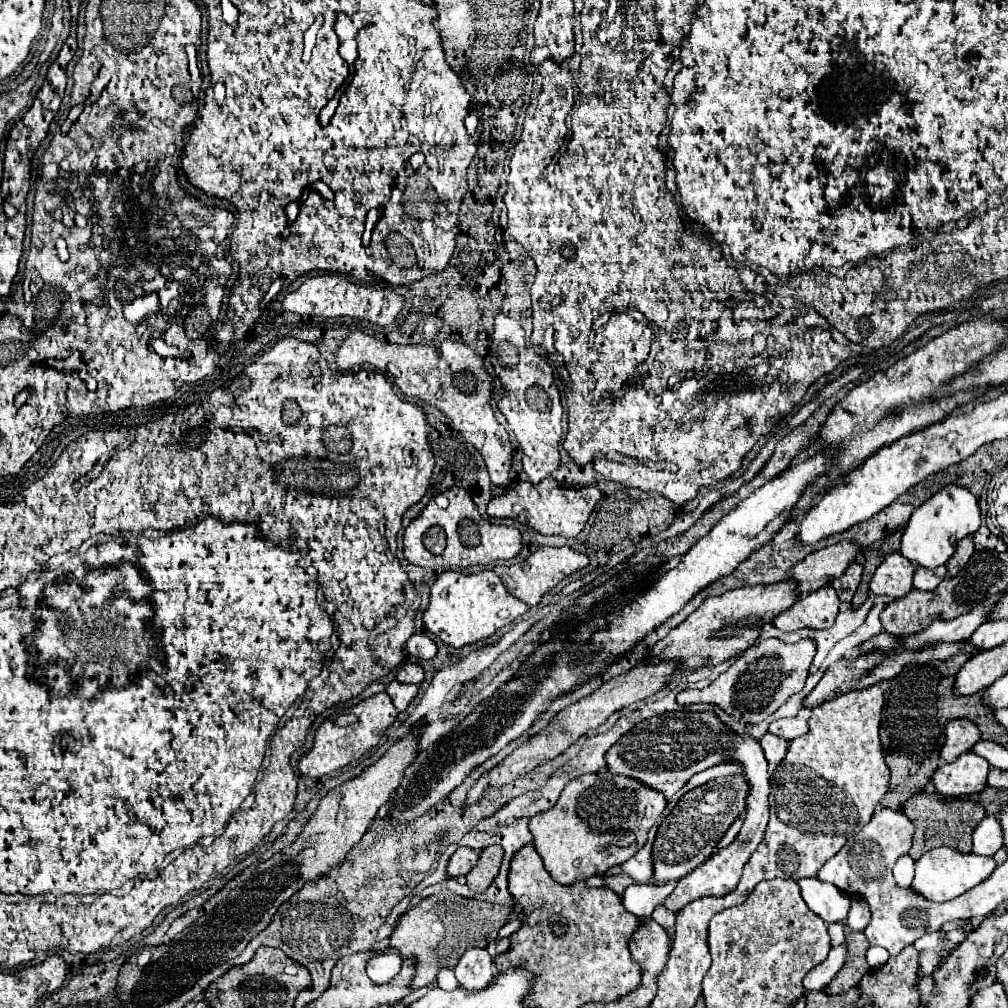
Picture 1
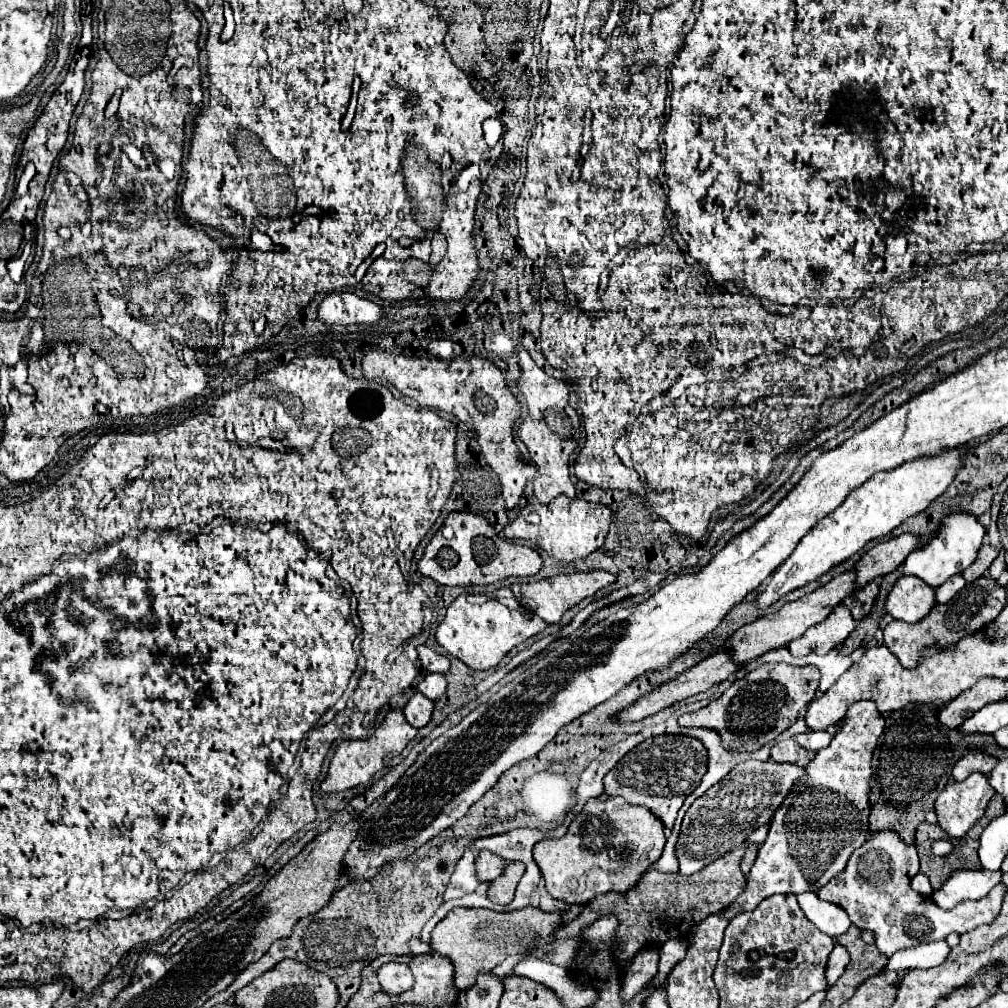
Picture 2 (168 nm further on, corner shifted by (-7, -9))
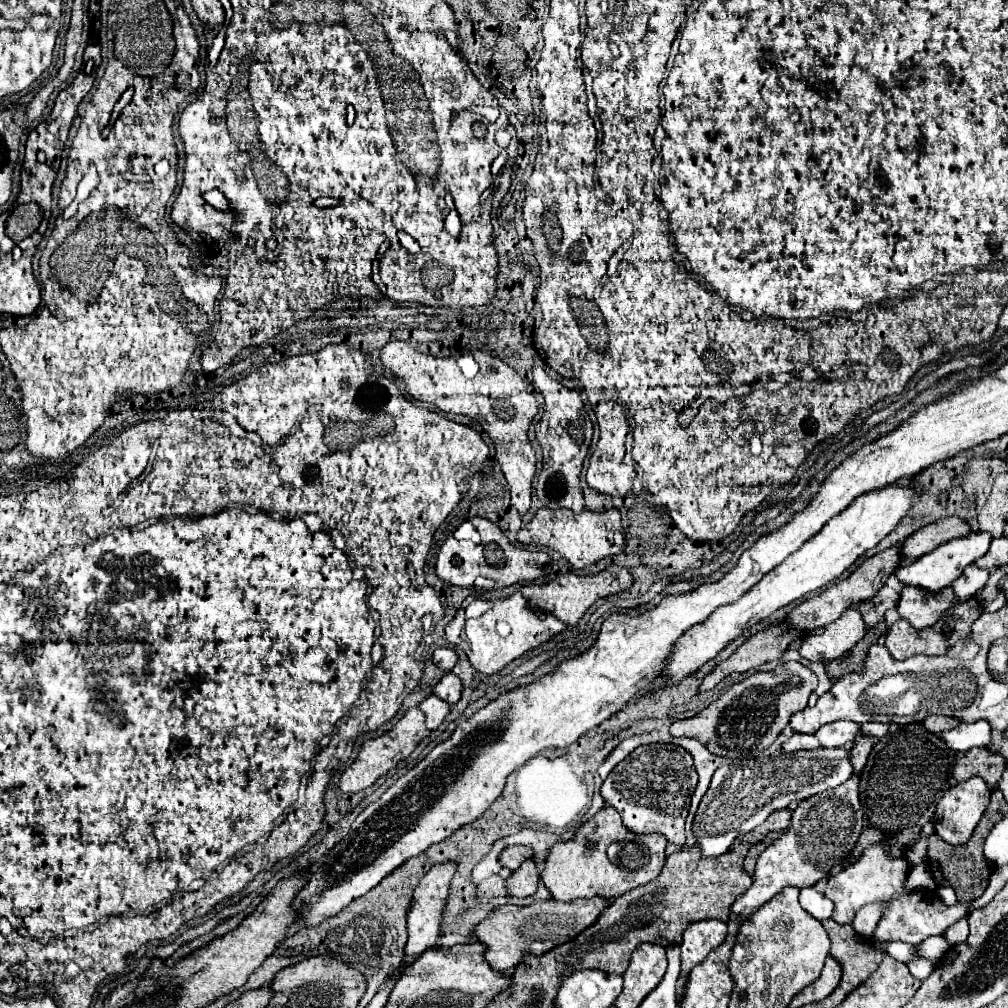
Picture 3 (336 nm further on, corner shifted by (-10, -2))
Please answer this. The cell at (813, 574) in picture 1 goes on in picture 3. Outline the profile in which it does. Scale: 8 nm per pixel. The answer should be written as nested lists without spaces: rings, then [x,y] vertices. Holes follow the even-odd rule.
[[[942,518],[938,522],[932,522],[916,532],[912,532],[900,546],[900,552],[904,552],[904,562],[914,562],[916,558],[920,558],[922,554],[932,552],[934,548],[938,548],[940,544],[958,538],[958,536],[966,536],[968,532],[972,532],[970,524],[960,520],[960,518]]]

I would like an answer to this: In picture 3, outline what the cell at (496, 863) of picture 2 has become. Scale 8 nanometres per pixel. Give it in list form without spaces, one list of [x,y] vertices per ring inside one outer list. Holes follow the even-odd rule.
[[[510,846],[510,848],[504,848],[502,854],[500,854],[500,864],[508,870],[514,870],[518,868],[526,858],[532,858],[532,850],[526,848],[526,846]]]

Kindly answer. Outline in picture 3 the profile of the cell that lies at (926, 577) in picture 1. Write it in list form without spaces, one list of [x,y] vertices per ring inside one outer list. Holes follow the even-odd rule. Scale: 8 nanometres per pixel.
[[[970,564],[970,566],[962,572],[960,580],[952,582],[952,590],[956,592],[956,598],[958,598],[958,600],[966,600],[966,598],[970,598],[970,596],[976,596],[976,592],[978,592],[980,588],[984,588],[986,580],[988,580],[988,570],[982,570],[982,568],[978,568],[978,566]]]

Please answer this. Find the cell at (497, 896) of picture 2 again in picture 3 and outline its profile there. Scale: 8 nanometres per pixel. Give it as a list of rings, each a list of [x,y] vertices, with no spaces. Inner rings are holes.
[[[524,860],[524,864],[516,868],[506,880],[508,894],[516,898],[532,896],[536,892],[536,886],[538,886],[538,870],[536,870],[534,860]]]

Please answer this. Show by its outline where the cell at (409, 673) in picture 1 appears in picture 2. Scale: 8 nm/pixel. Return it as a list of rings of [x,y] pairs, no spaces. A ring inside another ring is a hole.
[[[429,673],[427,677],[423,677],[417,685],[417,691],[423,693],[425,697],[437,701],[441,695],[445,695],[447,691],[447,679],[441,673]]]

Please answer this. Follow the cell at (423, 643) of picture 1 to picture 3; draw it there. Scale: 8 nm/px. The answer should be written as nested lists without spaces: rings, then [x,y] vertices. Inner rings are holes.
[[[436,648],[432,660],[434,660],[434,664],[436,664],[440,670],[448,672],[448,670],[454,668],[458,656],[456,656],[456,652],[454,652],[452,648]]]

